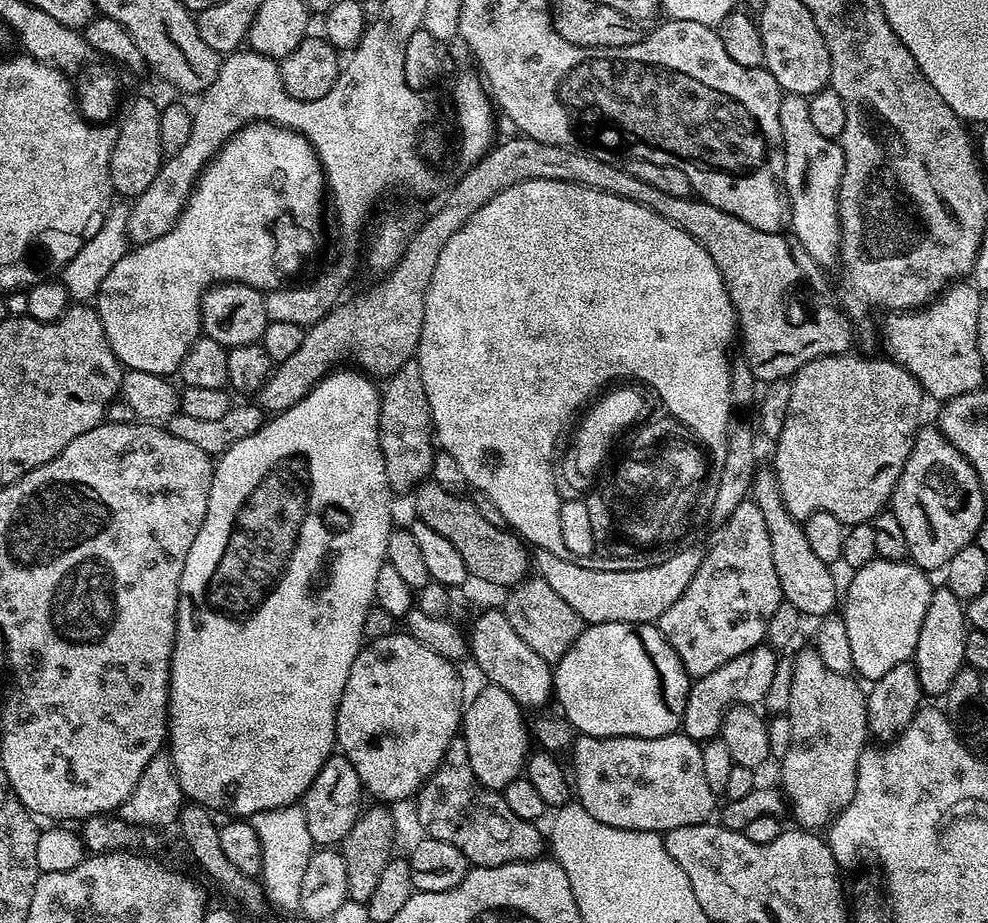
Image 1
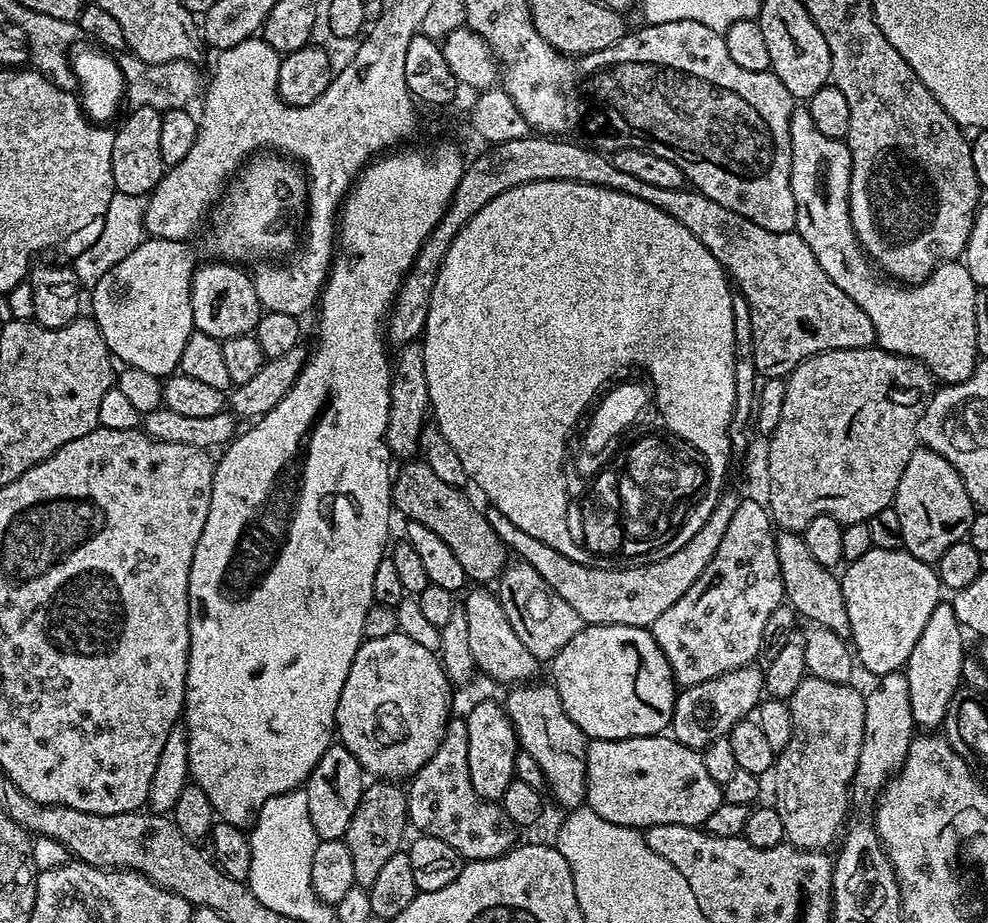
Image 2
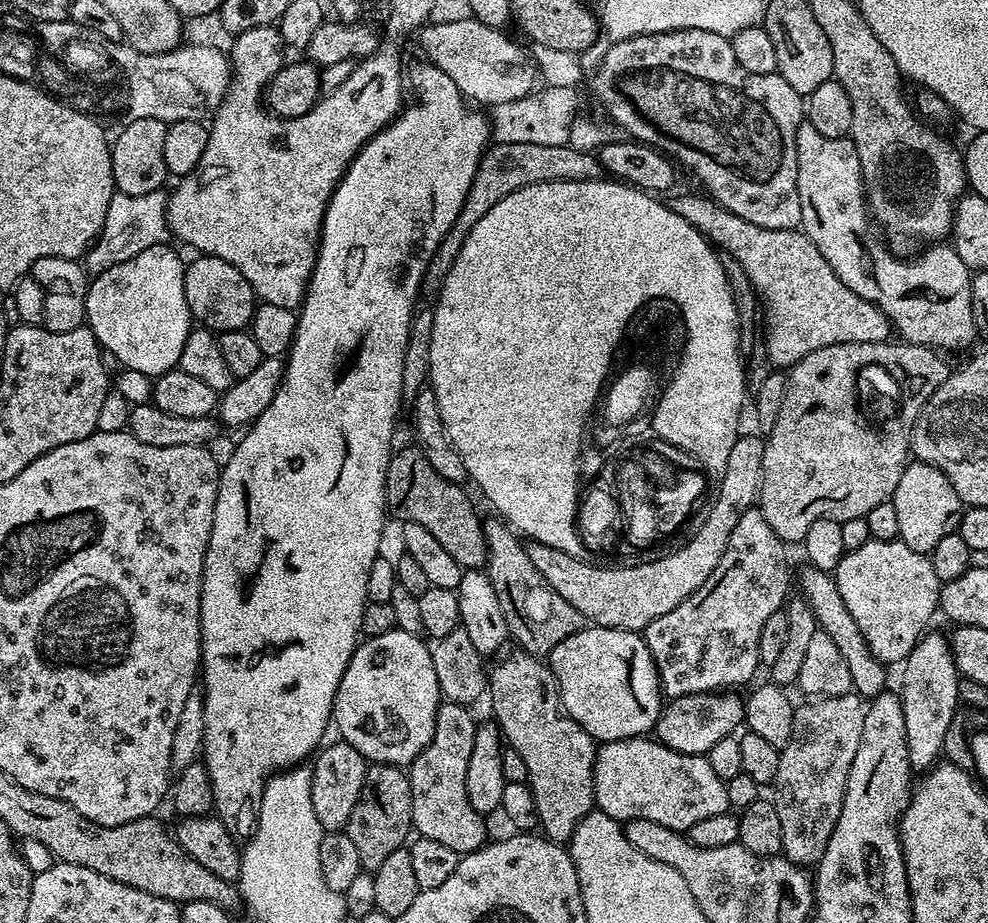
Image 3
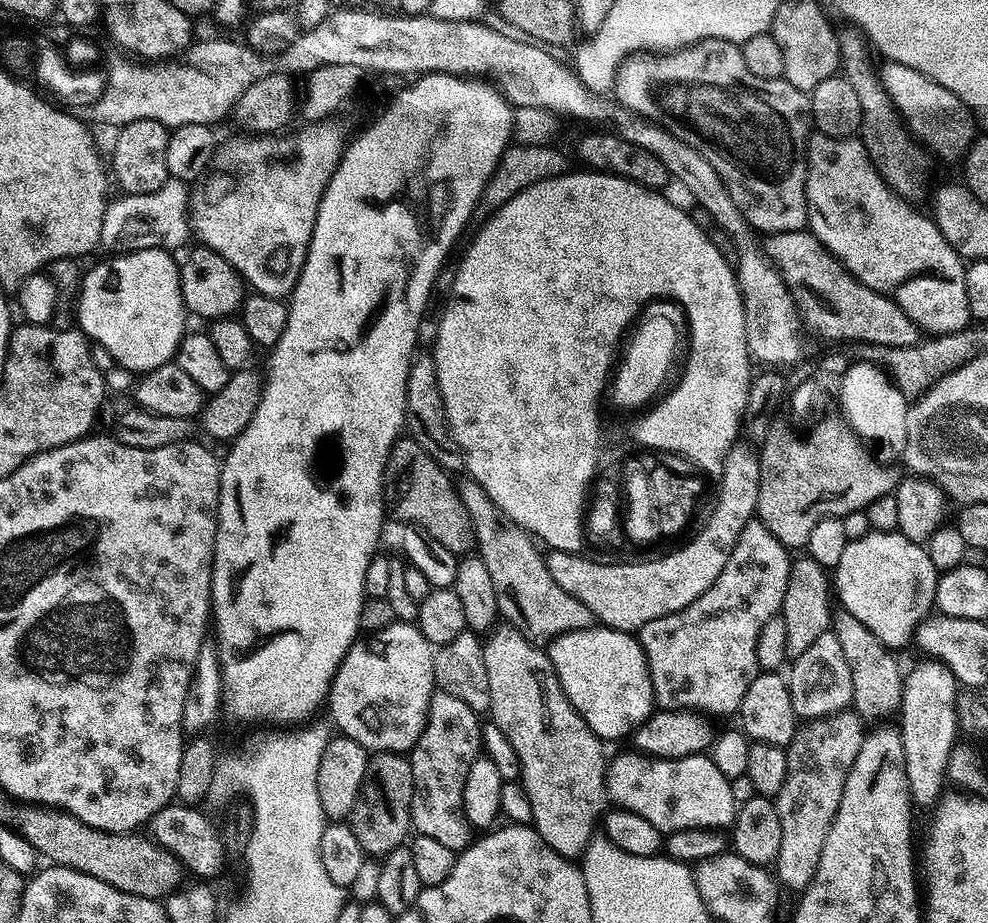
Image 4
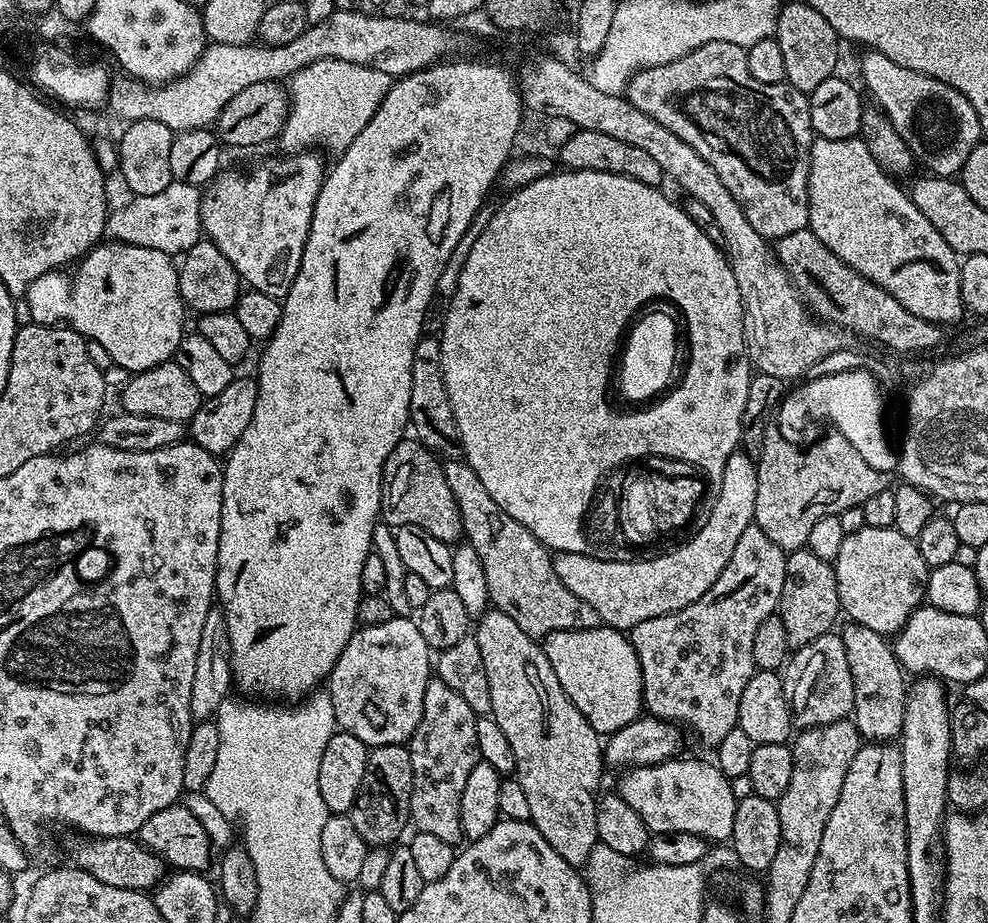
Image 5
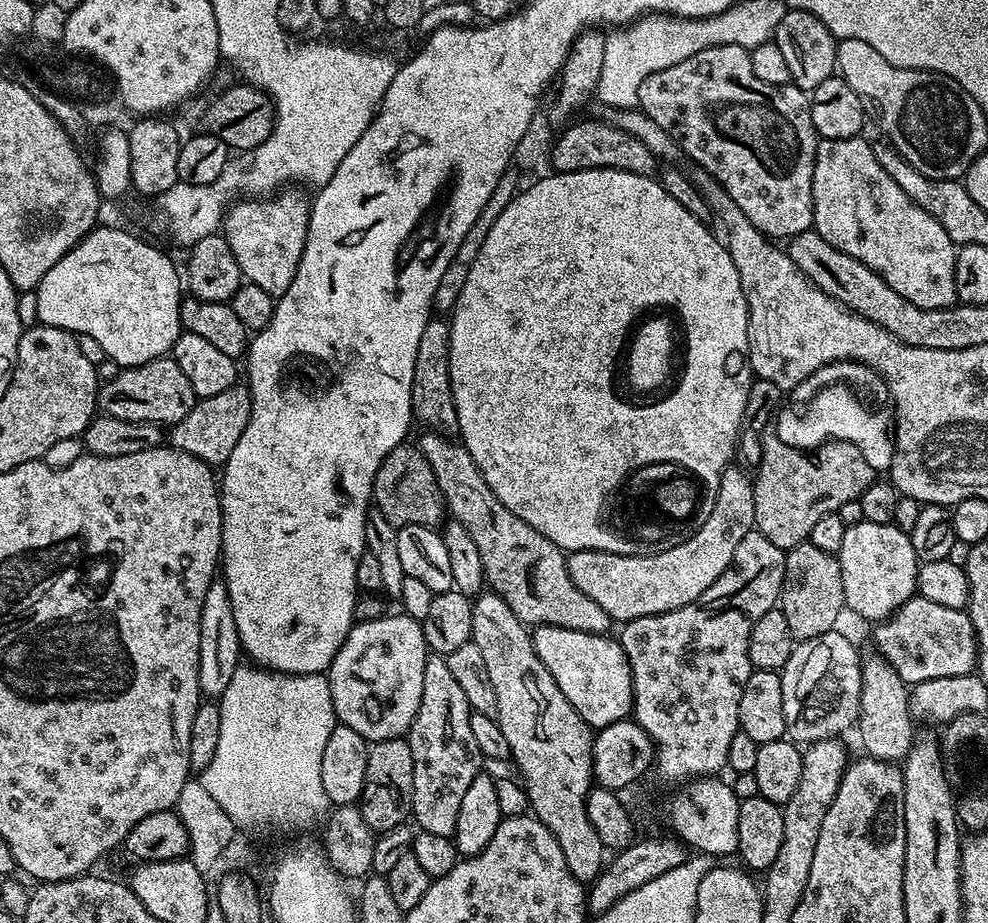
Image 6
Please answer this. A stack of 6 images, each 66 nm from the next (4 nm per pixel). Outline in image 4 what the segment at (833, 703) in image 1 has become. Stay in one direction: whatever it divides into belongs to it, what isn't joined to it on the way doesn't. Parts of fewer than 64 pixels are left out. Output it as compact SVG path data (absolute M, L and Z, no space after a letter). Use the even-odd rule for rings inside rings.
M845 710L835 712L832 716L821 716L819 720L801 723L796 729L794 738L788 743L786 776L780 791L774 797L778 822L782 822L782 847L778 849L774 875L785 889L803 890L814 878L818 870L818 862L822 859L822 846L826 846L826 834L830 834L830 826L838 814L838 802L842 802L846 774L850 774L850 766L854 766L854 758L858 758L858 750L862 750L865 735L865 721L861 720L855 711Z

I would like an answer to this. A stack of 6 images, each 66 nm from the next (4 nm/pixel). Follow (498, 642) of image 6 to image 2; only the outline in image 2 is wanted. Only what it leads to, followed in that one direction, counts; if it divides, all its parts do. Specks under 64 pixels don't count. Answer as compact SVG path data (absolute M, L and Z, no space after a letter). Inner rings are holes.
M528 682L507 689L508 697L503 697L504 709L516 731L519 747L530 758L542 766L542 774L547 791L564 807L564 810L579 808L586 800L586 750L588 740L584 732L562 710L562 698L551 683Z

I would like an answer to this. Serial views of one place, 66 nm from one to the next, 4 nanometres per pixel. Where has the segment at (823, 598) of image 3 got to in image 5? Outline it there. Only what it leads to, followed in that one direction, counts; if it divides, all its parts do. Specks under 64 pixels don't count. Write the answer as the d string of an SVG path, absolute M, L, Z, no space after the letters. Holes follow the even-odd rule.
M845 623L845 628L839 629L838 635L846 646L846 662L850 662L850 678L854 682L854 723L861 737L868 742L892 742L903 733L906 718L906 702L908 701L909 685L904 684L906 673L900 659L896 657L896 649L878 630L870 630L870 626Z

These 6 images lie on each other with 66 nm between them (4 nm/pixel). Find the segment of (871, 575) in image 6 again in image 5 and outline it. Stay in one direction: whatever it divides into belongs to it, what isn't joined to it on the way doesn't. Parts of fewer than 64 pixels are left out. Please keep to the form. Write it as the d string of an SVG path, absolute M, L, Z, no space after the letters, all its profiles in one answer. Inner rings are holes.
M864 527L847 533L834 562L843 615L853 624L870 626L886 638L900 631L925 603L930 567L923 560L917 541L903 536L896 527Z

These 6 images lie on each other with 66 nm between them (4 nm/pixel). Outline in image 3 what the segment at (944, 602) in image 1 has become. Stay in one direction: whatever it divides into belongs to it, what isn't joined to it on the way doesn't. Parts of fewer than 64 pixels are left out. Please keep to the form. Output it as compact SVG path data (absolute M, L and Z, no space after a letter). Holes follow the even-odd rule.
M925 631L914 650L910 650L907 660L903 661L904 685L898 688L898 695L906 714L910 762L916 770L927 770L941 759L946 730L950 730L950 722L958 715L960 704L958 686L962 677L956 670L956 659L949 637L932 631Z

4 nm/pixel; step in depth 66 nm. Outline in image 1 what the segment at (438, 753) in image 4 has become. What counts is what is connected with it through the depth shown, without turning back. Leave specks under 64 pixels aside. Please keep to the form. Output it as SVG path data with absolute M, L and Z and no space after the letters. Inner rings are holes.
M463 735L452 739L432 777L421 784L414 803L416 820L424 831L421 833L430 840L450 842L450 846L466 854L469 865L489 868L519 860L538 860L545 855L545 833L543 836L533 821L518 818L497 789L482 786L478 778L474 778Z

